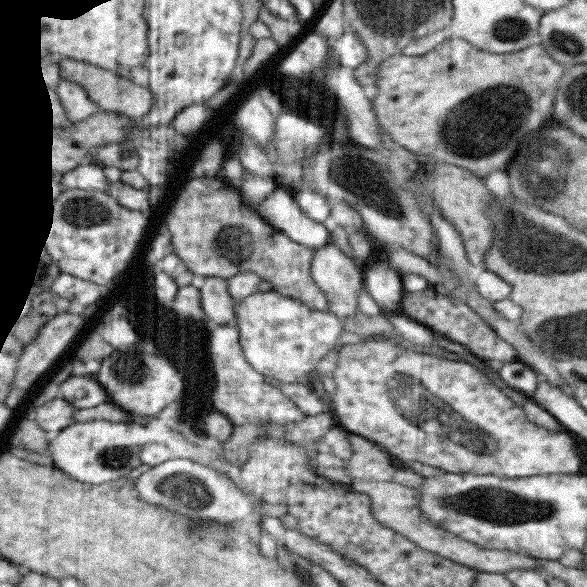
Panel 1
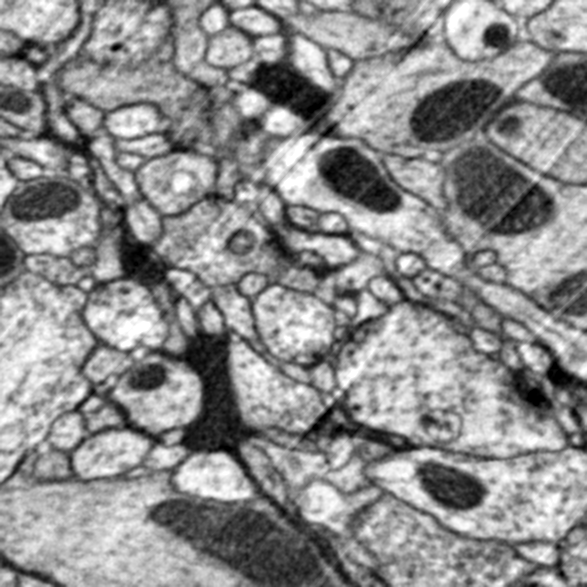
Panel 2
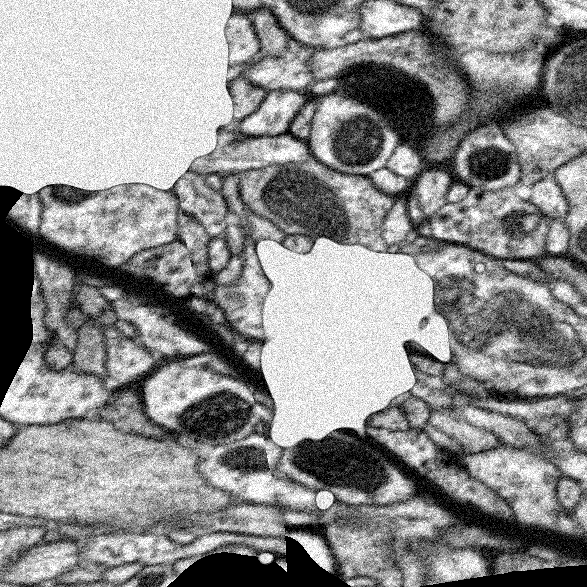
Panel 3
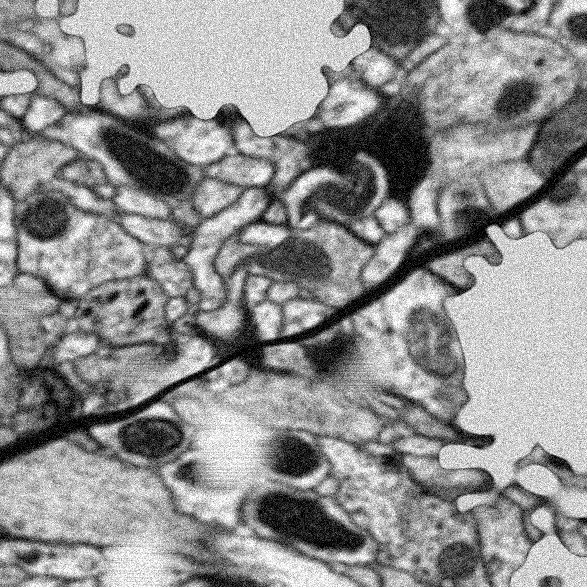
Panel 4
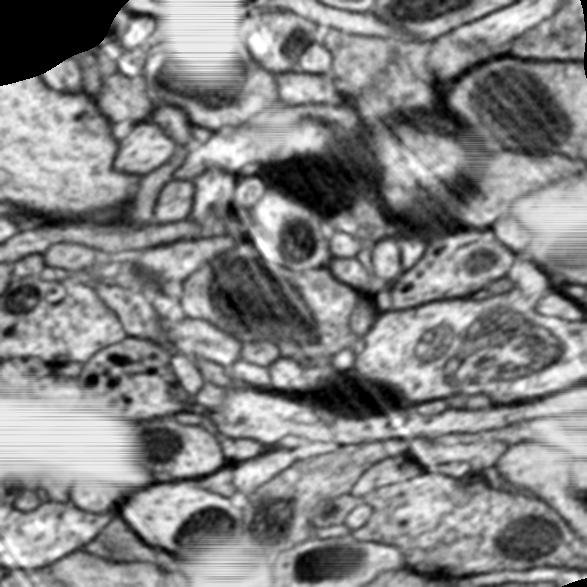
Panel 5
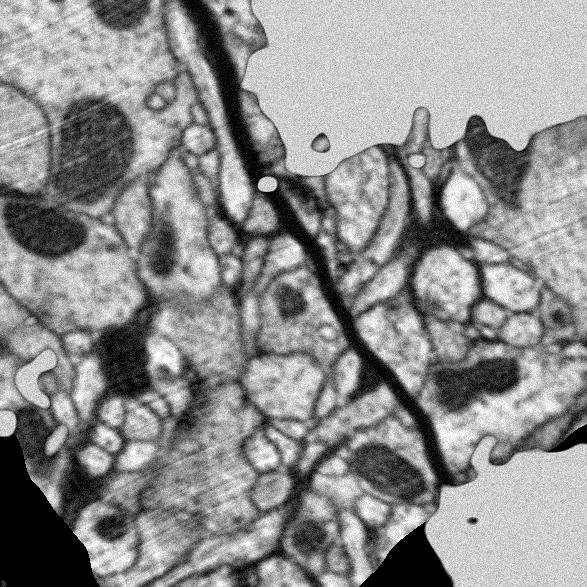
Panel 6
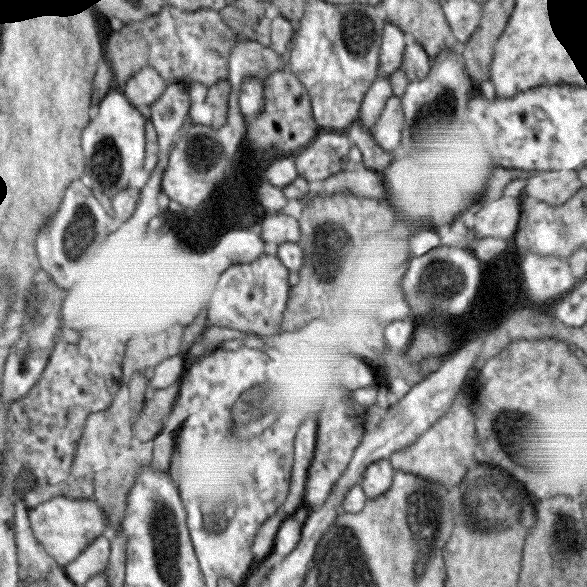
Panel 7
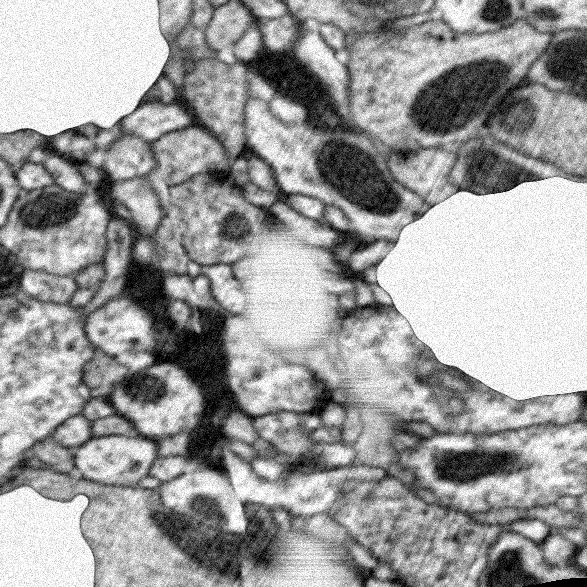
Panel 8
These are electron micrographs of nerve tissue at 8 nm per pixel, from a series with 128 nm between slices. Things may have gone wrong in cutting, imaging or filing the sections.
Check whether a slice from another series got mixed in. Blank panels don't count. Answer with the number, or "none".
none

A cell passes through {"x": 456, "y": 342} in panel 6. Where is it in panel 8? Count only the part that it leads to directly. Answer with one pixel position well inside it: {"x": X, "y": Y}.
{"x": 102, "y": 370}

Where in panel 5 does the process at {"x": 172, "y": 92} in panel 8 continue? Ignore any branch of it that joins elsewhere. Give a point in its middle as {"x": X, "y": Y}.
{"x": 148, "y": 149}

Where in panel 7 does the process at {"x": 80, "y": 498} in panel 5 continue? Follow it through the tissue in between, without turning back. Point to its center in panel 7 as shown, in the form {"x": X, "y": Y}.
{"x": 142, "y": 91}

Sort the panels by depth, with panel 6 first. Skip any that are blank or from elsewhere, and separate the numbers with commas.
6, 2, 8, 1, 7, 4, 3, 5

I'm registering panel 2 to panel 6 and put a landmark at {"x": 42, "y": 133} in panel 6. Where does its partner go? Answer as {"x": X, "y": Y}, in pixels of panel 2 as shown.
{"x": 536, "y": 161}

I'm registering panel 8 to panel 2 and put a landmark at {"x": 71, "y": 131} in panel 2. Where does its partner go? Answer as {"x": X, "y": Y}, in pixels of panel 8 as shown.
{"x": 77, "y": 137}

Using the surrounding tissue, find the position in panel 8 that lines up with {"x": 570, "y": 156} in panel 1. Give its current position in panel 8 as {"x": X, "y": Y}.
{"x": 550, "y": 110}

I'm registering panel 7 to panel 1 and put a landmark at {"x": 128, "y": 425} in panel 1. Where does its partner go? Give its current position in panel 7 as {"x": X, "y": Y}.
{"x": 143, "y": 165}

